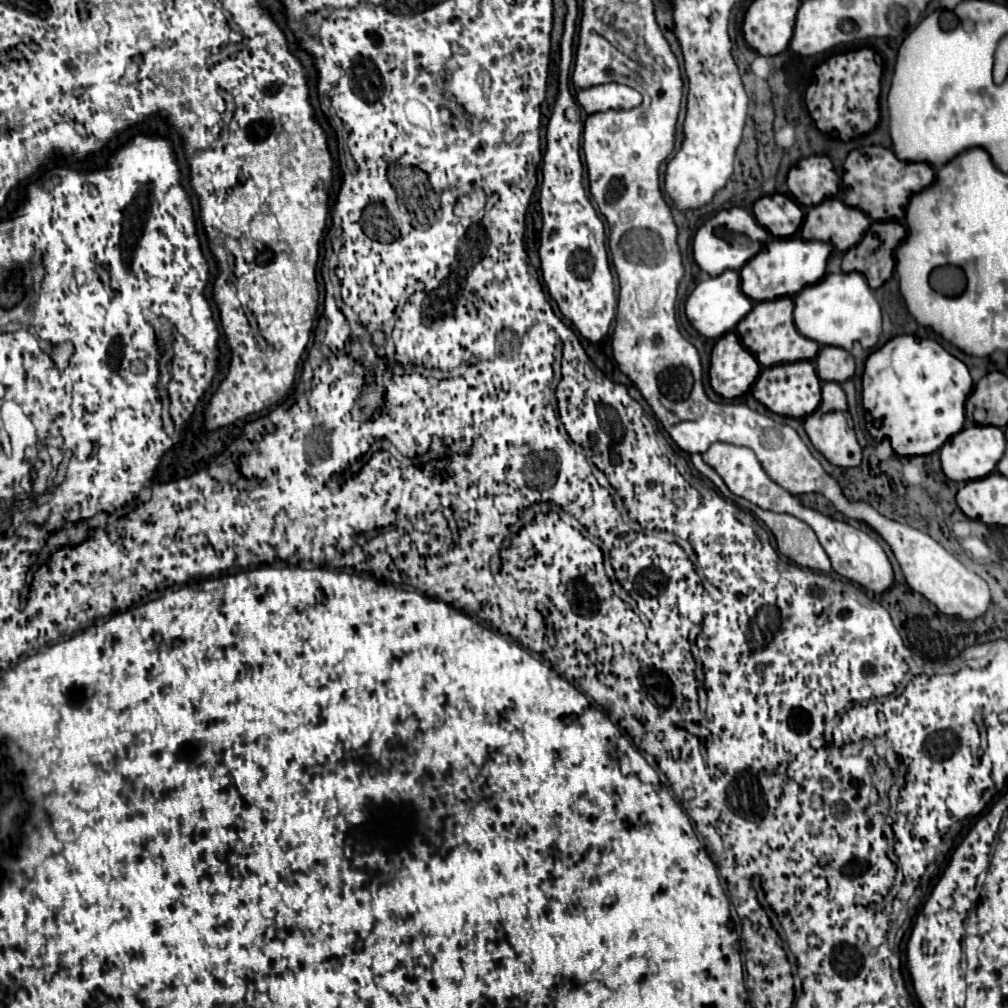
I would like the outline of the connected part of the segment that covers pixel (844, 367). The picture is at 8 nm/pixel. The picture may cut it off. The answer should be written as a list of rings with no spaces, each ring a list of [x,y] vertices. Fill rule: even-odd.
[[[822,346],[814,364],[822,380],[832,380],[838,384],[846,382],[854,374],[854,358],[844,348]]]

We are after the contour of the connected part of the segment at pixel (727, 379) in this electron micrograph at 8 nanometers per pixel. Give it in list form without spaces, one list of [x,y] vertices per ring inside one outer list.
[[[726,332],[710,354],[710,384],[724,398],[742,396],[760,374],[756,358],[740,344],[734,332]]]

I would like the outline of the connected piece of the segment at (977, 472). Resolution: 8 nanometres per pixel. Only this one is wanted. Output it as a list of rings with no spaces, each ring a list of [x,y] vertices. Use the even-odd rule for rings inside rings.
[[[970,426],[952,436],[952,440],[946,440],[944,446],[940,448],[940,462],[944,474],[954,480],[954,482],[968,482],[968,480],[978,480],[996,470],[996,464],[1000,456],[1004,454],[1006,446],[1006,436],[1002,428],[996,426]]]

